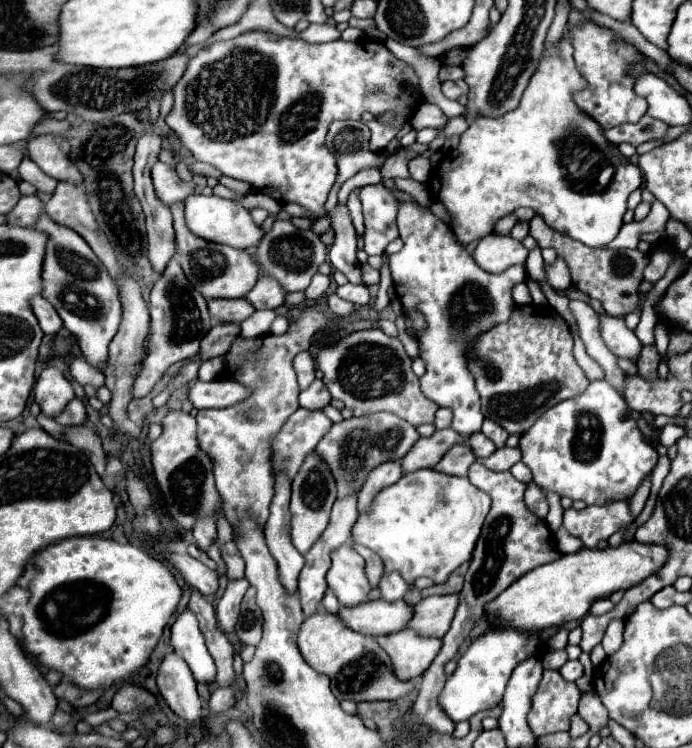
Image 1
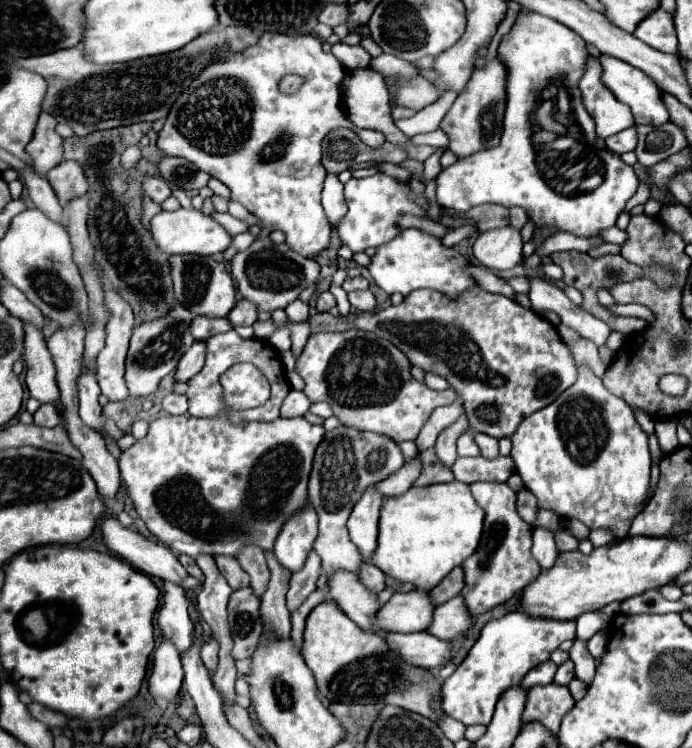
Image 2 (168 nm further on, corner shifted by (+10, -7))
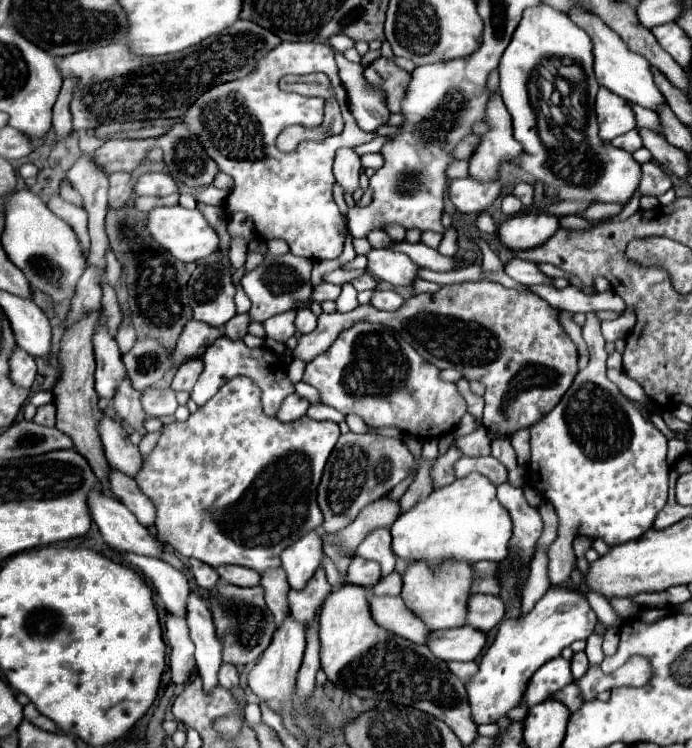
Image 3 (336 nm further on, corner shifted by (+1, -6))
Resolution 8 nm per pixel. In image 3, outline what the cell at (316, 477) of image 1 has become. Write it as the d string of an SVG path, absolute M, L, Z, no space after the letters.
M316 530L302 536L298 542L294 542L294 546L288 546L280 558L282 568L288 574L290 588L300 590L302 586L306 586L314 570L320 566L322 556L322 538Z

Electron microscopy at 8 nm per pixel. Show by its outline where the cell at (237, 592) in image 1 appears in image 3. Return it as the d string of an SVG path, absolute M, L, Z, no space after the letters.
M222 664L220 666L220 672L218 672L218 678L220 678L220 686L222 688L232 688L238 684L238 670L236 666L230 666L230 664Z

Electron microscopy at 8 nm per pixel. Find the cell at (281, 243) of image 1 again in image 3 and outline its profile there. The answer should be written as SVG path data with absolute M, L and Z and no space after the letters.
M266 254L262 264L256 266L254 270L246 272L240 280L244 292L248 294L252 308L250 308L250 318L256 322L264 322L280 312L286 312L302 302L308 302L312 294L312 284L310 284L310 270L312 270L312 260L294 256L294 254L282 254L282 256L270 256Z

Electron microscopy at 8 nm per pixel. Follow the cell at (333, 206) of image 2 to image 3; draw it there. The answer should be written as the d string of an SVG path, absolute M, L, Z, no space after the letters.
M352 148L338 150L334 160L334 178L344 194L354 194L358 190L360 168L360 156Z

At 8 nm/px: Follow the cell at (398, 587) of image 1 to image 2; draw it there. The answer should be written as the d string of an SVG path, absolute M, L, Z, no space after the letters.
M363 563L361 569L357 571L357 577L373 593L379 593L385 589L385 573L373 563Z

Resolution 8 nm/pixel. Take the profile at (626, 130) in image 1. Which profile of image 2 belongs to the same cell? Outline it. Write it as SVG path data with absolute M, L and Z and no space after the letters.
M629 127L629 129L625 129L625 131L621 131L621 133L605 139L607 149L613 151L613 153L617 153L617 155L621 155L625 151L633 151L637 147L637 135L635 133L637 133L635 127Z

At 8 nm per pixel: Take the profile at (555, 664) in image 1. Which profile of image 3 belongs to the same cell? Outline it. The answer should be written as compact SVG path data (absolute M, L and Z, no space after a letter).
M560 656L560 658L554 658L554 660L546 662L530 678L526 694L524 694L524 702L520 706L516 706L514 710L510 710L508 718L522 722L532 706L544 702L550 694L554 694L556 690L560 690L562 686L566 686L570 682L572 682L572 674L570 674L570 662L568 660L564 660Z

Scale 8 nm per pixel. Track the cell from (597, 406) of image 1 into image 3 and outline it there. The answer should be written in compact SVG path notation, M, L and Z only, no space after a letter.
M594 312L586 314L586 326L582 328L586 340L590 362L574 378L570 390L562 396L562 402L534 426L530 426L530 448L532 458L528 464L528 474L534 490L548 500L558 514L560 530L558 538L550 544L550 584L562 584L570 578L574 570L572 540L582 534L590 538L602 538L610 548L640 538L656 514L664 508L668 500L668 464L666 464L666 436L650 422L648 414L628 400L614 382L606 376L606 340L600 332L600 320Z

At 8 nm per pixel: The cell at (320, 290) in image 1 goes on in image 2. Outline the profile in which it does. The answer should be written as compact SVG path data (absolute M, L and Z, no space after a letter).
M301 299L289 303L289 307L285 307L287 311L287 317L293 321L293 323L303 323L309 319L309 305L303 303Z

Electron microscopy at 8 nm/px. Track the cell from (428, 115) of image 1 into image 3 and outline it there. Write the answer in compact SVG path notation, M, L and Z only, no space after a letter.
M500 92L490 94L484 122L490 130L480 136L480 144L470 156L470 176L480 182L490 182L498 178L500 162L520 156L522 146L512 136L512 120Z

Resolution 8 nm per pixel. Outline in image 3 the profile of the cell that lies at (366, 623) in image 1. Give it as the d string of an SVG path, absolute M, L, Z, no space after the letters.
M414 562L408 566L402 580L402 600L406 602L406 608L414 610L414 614L422 618L430 632L440 628L456 628L464 624L466 600L470 596L472 582L472 570L468 562L444 562L440 568L436 568L436 572L430 570L424 562Z

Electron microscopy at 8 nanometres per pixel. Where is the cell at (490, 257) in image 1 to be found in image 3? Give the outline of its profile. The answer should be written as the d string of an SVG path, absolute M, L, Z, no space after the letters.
M528 214L508 218L500 230L500 244L512 252L532 250L542 246L558 230L558 218L548 214Z

